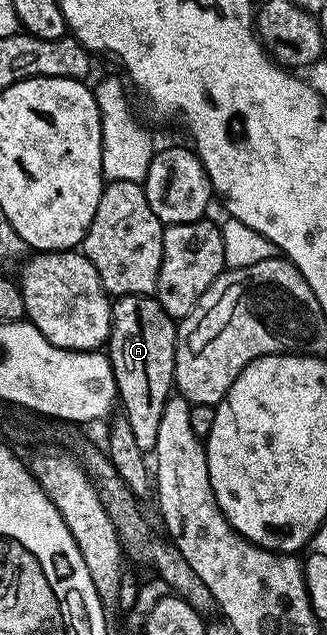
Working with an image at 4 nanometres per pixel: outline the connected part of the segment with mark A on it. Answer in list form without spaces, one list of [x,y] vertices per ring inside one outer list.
[[[155,295],[122,296],[112,306],[112,330],[106,345],[106,355],[112,361],[116,394],[122,414],[129,420],[134,432],[134,439],[145,453],[151,453],[158,440],[158,421],[162,418],[162,410],[174,390],[176,375],[176,329],[177,321],[172,319],[166,310],[156,301]]]

